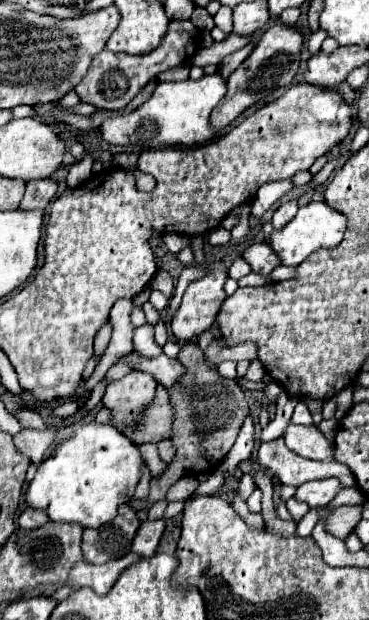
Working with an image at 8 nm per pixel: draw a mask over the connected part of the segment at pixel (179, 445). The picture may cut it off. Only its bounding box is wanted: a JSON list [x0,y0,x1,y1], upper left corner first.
[129,342,249,512]

